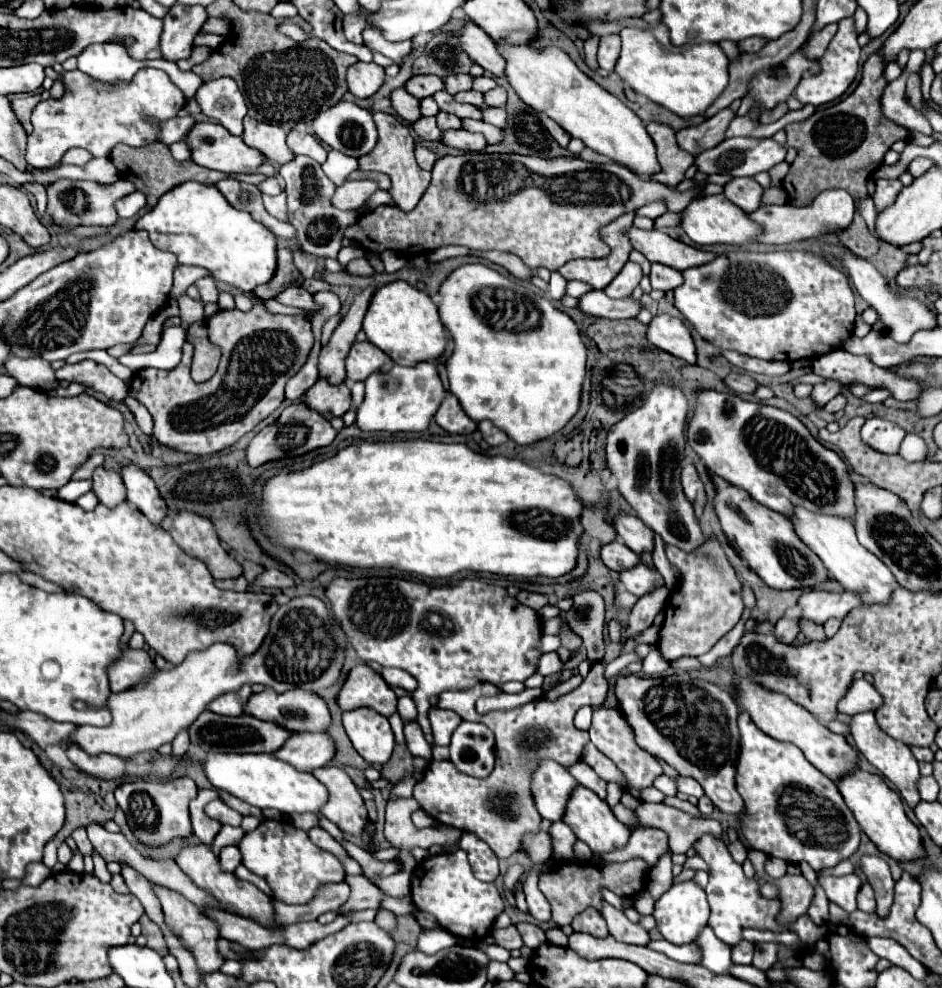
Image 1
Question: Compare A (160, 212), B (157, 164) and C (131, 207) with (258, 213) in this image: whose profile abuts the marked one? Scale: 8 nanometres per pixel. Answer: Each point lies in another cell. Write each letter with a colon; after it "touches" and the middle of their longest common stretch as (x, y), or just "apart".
A: touches (246, 213)
B: touches (237, 180)
C: apart

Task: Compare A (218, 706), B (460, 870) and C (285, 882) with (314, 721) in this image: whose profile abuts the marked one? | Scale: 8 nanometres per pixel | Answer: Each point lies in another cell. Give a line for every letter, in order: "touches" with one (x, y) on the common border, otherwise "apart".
A: touches (244, 703)
B: apart
C: apart

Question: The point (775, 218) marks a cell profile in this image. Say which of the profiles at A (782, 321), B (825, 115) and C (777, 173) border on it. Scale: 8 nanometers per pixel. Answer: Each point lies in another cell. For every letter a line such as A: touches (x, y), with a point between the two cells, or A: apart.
A: touches (779, 247)
B: touches (821, 192)
C: apart

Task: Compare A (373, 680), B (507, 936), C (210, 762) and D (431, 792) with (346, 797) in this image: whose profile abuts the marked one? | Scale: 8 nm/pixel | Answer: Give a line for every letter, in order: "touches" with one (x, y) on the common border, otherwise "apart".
A: apart
B: apart
C: touches (325, 788)
D: apart

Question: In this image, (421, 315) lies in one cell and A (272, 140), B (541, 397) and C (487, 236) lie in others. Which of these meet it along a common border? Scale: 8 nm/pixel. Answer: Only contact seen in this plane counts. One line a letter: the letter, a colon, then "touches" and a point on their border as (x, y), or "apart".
A: apart
B: touches (440, 318)
C: apart

